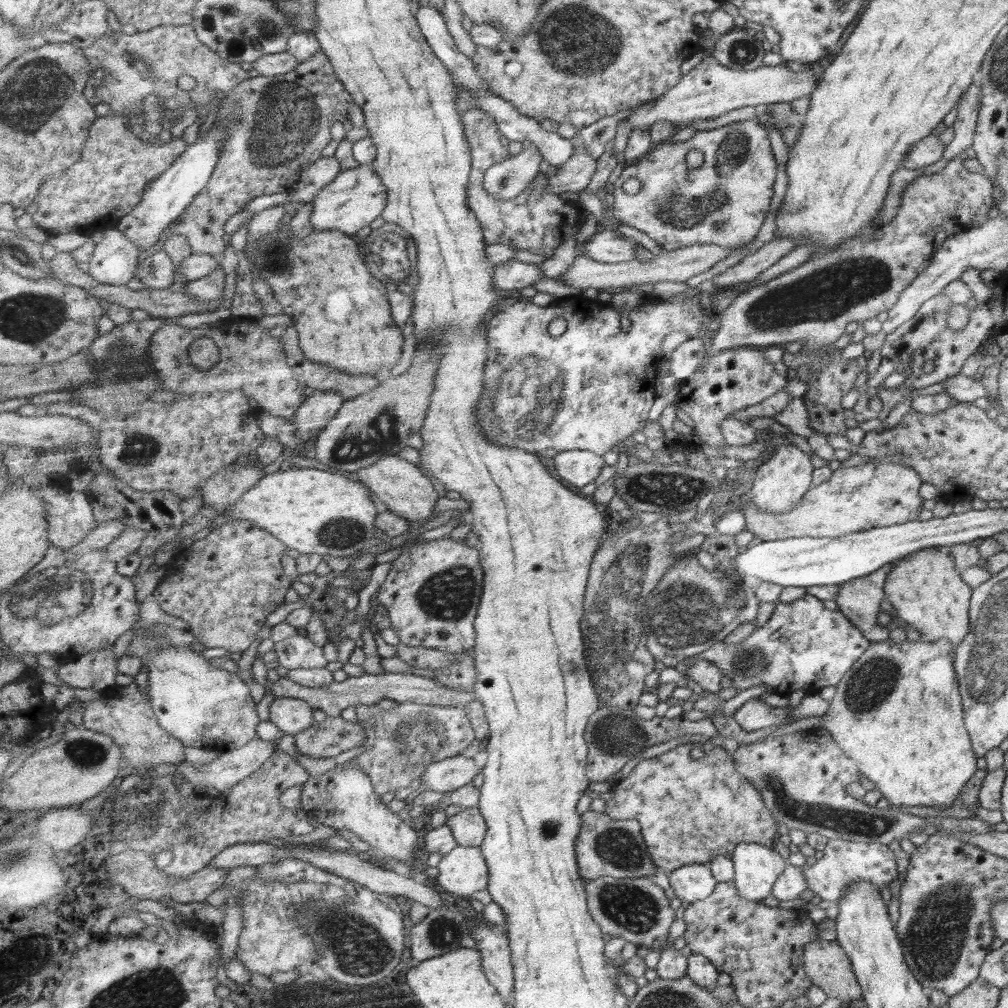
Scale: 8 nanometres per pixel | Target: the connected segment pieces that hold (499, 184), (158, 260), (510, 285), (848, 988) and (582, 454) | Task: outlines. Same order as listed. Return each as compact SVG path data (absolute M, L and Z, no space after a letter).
M533 145L491 166L484 179L484 188L497 201L514 200L545 171L544 158Z
M161 249L141 260L136 277L145 288L167 289L176 282L176 266L173 257Z
M511 259L498 264L494 282L496 287L503 291L519 291L529 286L533 287L535 282L543 278L546 278L545 272L535 263Z
M817 939L803 944L803 970L827 998L859 1000L862 992L845 951L835 942Z
M589 450L561 451L553 459L557 474L579 488L595 482L607 466L603 456Z

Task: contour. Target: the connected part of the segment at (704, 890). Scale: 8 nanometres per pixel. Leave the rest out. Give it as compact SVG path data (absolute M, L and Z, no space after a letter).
M693 863L669 872L669 881L675 895L691 904L708 898L719 884L706 865Z

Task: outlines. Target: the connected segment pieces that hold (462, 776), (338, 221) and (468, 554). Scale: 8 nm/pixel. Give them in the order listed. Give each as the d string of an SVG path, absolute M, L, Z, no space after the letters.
M455 756L435 762L427 768L421 778L420 790L433 790L438 792L453 792L461 786L473 782L483 769L477 766L473 758Z
M370 165L342 171L331 184L314 197L310 222L314 230L335 230L343 234L357 234L361 228L371 226L373 220L382 217L388 206L388 188Z
M450 535L444 536L437 540L423 540L409 539L404 545L408 545L407 551L401 552L395 560L391 562L391 569L389 570L385 581L381 584L380 588L376 592L376 602L381 602L383 606L389 607L389 613L391 616L392 630L395 630L399 637L401 637L402 643L413 647L429 647L435 650L443 650L453 654L465 654L472 653L477 645L477 630L476 630L476 619L478 616L478 610L482 596L484 593L484 578L485 572L484 567L480 564L480 549L478 546L467 546L465 540L453 540Z

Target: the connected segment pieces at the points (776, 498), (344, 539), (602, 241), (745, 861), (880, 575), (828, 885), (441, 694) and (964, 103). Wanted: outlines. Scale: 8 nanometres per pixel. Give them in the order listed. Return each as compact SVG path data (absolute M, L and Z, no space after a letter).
M781 444L773 450L773 454L757 467L752 487L750 501L767 514L779 514L785 510L793 510L797 502L801 502L805 490L811 487L813 470L809 456L793 444Z
M315 468L278 470L265 475L251 490L247 490L240 501L227 508L225 512L215 510L213 506L202 504L201 508L184 523L181 533L173 541L167 541L154 554L154 564L165 566L171 562L181 540L191 538L199 530L208 528L219 514L228 514L231 520L253 521L261 529L268 530L280 538L288 548L303 554L322 554L346 558L365 550L375 538L375 522L379 510L373 502L373 492L361 480L349 479L336 471L317 470Z
M612 230L596 232L585 243L583 254L605 264L617 264L637 260L634 240L626 240Z
M754 842L740 843L733 849L732 881L741 898L757 903L769 894L787 862L773 850Z
M884 564L872 573L839 584L833 599L839 613L849 619L870 644L888 640L887 628L879 626L876 617L882 610L879 604L885 598L883 582L893 564Z
M833 839L826 842L822 852L823 856L814 864L803 864L799 869L807 881L807 888L830 904L837 903L842 898L841 894L845 894L845 890L857 882L869 882L873 890L879 894L897 878L898 873L895 869L897 864L887 845L878 842L864 843Z
M260 656L256 658L251 667L251 679L258 684L263 685L265 690L276 698L298 698L305 700L314 709L321 710L330 716L341 716L345 708L355 706L359 703L372 705L381 698L389 698L393 702L416 702L424 705L441 705L441 706L464 706L471 704L475 700L476 693L464 692L463 690L452 690L445 684L438 682L434 678L423 678L415 674L387 673L368 674L362 676L353 676L343 682L333 682L323 688L310 688L293 682L289 678L279 678L277 682L269 682L267 678L267 666L263 663Z
M974 81L961 94L959 102L955 104L956 118L951 126L953 138L944 148L942 159L963 156L964 151L972 148L974 128L976 126L977 111L981 100L979 84Z

